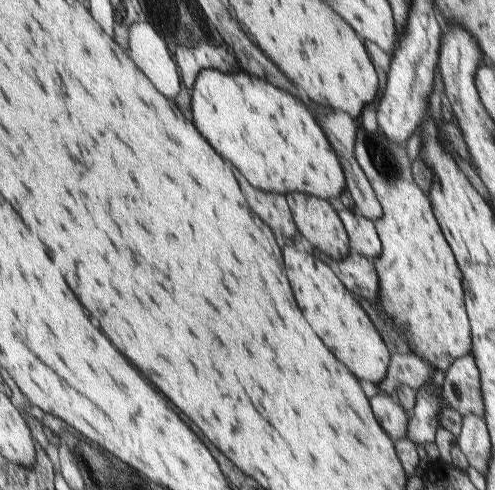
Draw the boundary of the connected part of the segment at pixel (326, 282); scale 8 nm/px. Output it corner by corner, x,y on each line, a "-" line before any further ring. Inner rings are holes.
291,243
285,247
285,263
289,263
289,279
293,279
293,291
297,291
297,303
301,303
301,311
305,311
305,319
309,325
317,329
325,345
357,379
365,379
371,383
383,382
391,367
391,355
387,350
381,335
351,296
338,275
325,262
317,259
313,254
308,255
299,245
-
349,319
349,323
345,323
-
345,323
345,327
341,327

